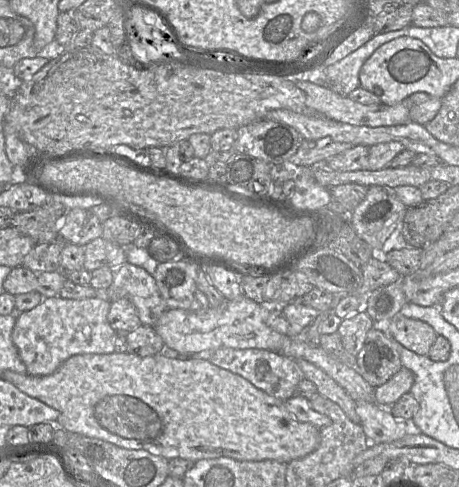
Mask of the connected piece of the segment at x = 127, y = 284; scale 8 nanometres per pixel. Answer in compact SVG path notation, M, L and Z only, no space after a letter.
M128 262L113 269L114 299L126 298L135 306L141 324L154 327L168 309L156 281L145 269Z

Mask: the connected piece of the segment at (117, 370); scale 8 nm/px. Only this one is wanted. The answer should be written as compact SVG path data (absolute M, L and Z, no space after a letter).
M129 352L77 354L49 375L33 376L5 370L1 378L59 411L56 426L68 432L98 438L125 449L146 450L168 460L179 457L196 462L229 457L239 461L275 460L288 464L313 452L320 441L320 429L295 419L284 401L207 359L170 358L161 353L145 357Z

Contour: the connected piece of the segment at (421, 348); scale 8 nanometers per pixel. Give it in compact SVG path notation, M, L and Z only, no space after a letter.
M400 313L390 320L390 332L402 346L421 356L428 356L438 337L436 331L426 322L406 318Z

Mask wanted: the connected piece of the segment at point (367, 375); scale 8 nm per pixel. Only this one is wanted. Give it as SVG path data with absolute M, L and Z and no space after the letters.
M370 329L358 355L356 371L372 387L386 383L403 367L393 343L378 329Z

